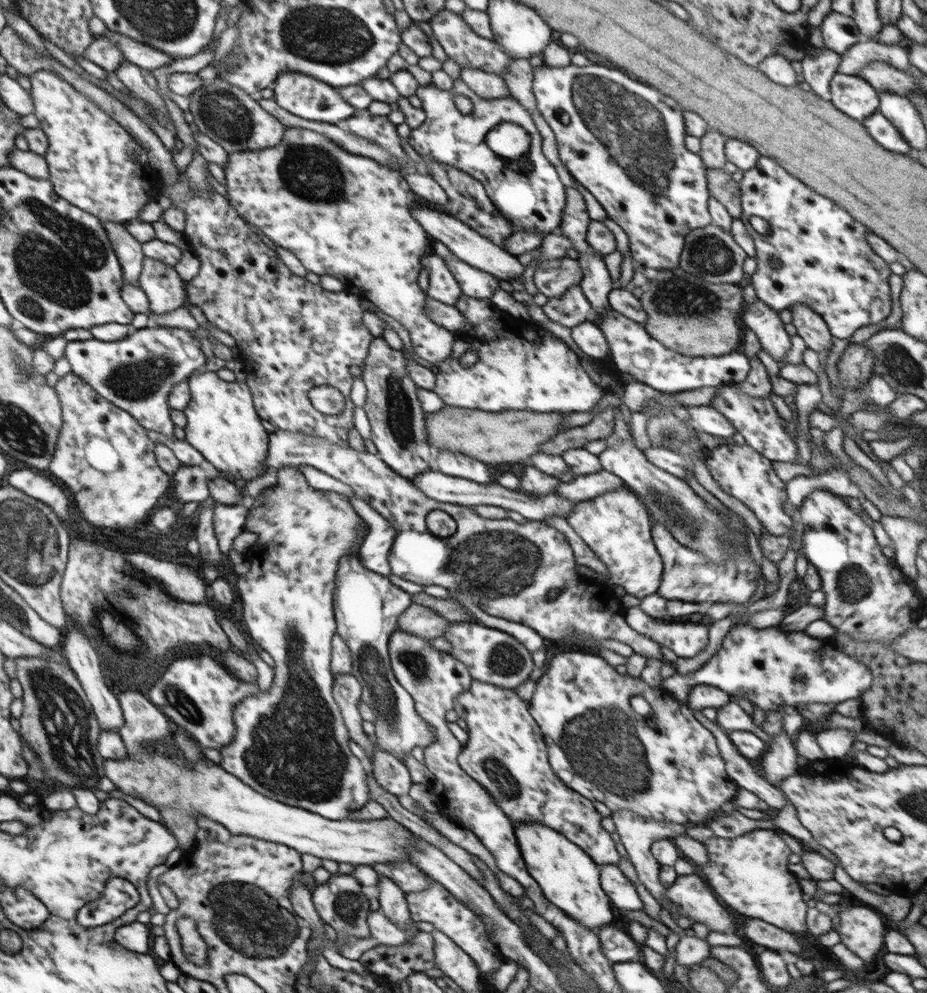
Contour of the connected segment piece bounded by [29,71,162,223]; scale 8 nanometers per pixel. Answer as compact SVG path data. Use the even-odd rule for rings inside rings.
M48 71L30 75L33 113L40 122L49 142L45 160L49 166L48 180L56 192L69 203L96 215L104 221L125 223L139 216L143 208L162 194L160 174L151 165L150 156L140 143L132 138L128 129L111 117L100 105L91 101L84 93L76 92L68 82Z

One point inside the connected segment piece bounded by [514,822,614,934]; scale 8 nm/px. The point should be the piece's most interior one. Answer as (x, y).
(569, 878)

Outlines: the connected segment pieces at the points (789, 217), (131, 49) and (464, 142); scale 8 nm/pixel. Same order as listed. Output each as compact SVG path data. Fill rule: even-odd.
M761 156L756 166L744 171L739 182L739 191L743 210L741 221L750 226L750 218L760 216L772 228L772 232L765 235L755 230L750 231L757 260L757 269L751 274L750 280L757 298L764 304L778 313L792 305L809 306L824 319L831 335L836 338L850 338L858 328L881 323L890 314L888 277L893 270L890 264L876 254L868 244L869 230L864 223L852 218L847 210L832 199L818 194L799 178L792 176L772 158ZM769 258L778 258L782 267L772 267Z
M107 30L102 36L110 39L122 51L126 60L133 62L132 64L136 64L140 69L152 71L160 69L162 66L170 66L171 62L175 61L164 52L144 43L136 42L135 39L127 38L122 34Z
M460 78L454 80L454 87L449 92L440 90L431 83L421 86L416 95L422 101L421 108L426 115L425 121L412 129L409 135L409 144L418 155L426 160L455 166L479 180L493 206L511 222L513 232L536 231L542 238L550 233L558 233L566 202L565 186L560 181L554 165L543 154L543 141L533 118L518 100L510 94L492 100L482 98L474 93L474 90L470 90ZM452 94L462 94L470 98L474 107L472 113L461 113L452 101ZM503 122L511 122L526 129L530 135L529 156L518 160L504 159L488 148L487 132Z

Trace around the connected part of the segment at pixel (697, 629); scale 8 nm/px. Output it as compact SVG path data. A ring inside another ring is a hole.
M640 607L624 609L624 620L632 630L667 646L680 658L695 657L709 643L708 625L700 623L664 624L648 617Z

